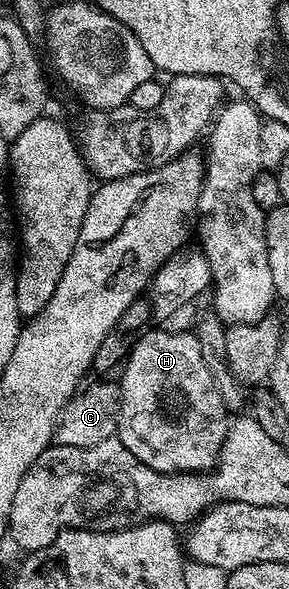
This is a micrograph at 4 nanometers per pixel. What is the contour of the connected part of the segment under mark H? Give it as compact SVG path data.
M156 327L142 332L133 343L119 384L121 417L117 421L115 436L131 455L135 455L135 459L160 473L203 473L216 465L225 441L227 410L223 399L219 399L211 371L207 371L207 363L203 363L203 351L196 332L168 333Z

